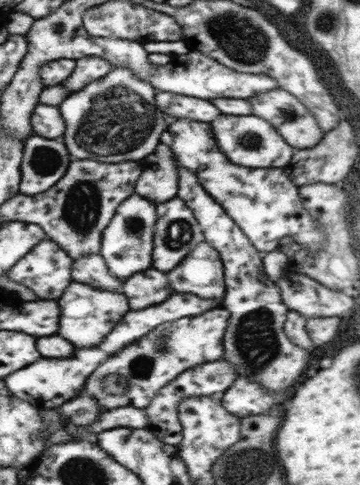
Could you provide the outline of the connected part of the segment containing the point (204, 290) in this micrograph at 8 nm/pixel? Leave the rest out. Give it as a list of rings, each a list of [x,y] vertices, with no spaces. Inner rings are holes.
[[[205,241],[198,244],[196,248],[189,252],[177,267],[174,267],[166,274],[170,286],[174,288],[174,292],[188,292],[188,294],[196,294],[200,298],[206,300],[214,300],[221,304],[226,292],[224,267],[219,252]]]

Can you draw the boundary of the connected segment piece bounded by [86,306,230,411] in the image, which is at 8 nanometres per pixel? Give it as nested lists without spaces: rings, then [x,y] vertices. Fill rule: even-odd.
[[[216,307],[216,310],[208,310],[194,318],[180,318],[170,324],[162,324],[162,328],[148,332],[142,336],[142,340],[136,340],[136,344],[130,344],[122,348],[122,352],[109,356],[102,366],[98,366],[96,372],[88,376],[86,392],[98,398],[97,403],[106,411],[124,406],[145,409],[166,383],[172,382],[188,368],[222,358],[222,336],[230,320],[230,313],[222,308]],[[158,340],[166,340],[166,352],[156,352]],[[100,378],[104,378],[104,394]]]

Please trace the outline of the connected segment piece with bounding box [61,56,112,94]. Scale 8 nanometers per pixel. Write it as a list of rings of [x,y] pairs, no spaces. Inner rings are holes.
[[[86,56],[78,59],[72,74],[61,85],[71,93],[93,83],[95,80],[106,76],[112,70],[112,66],[99,56]]]

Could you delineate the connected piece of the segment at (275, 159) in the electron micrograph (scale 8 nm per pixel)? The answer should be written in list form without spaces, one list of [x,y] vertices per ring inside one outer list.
[[[221,114],[211,122],[216,143],[230,162],[246,168],[285,168],[294,156],[294,148],[272,130],[269,122],[254,115],[234,116]]]

